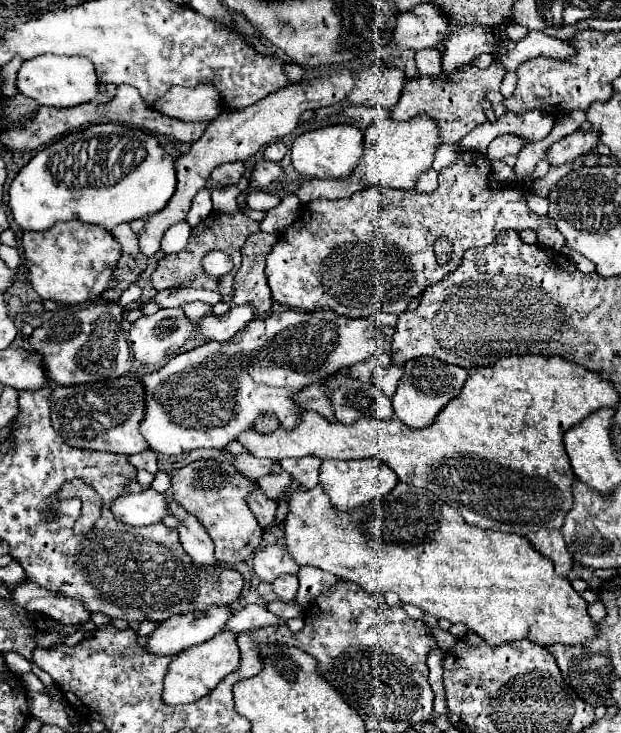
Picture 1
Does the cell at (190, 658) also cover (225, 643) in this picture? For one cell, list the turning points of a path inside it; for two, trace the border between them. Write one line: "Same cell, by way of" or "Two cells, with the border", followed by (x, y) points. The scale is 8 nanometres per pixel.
Same cell, by way of (207, 650)

